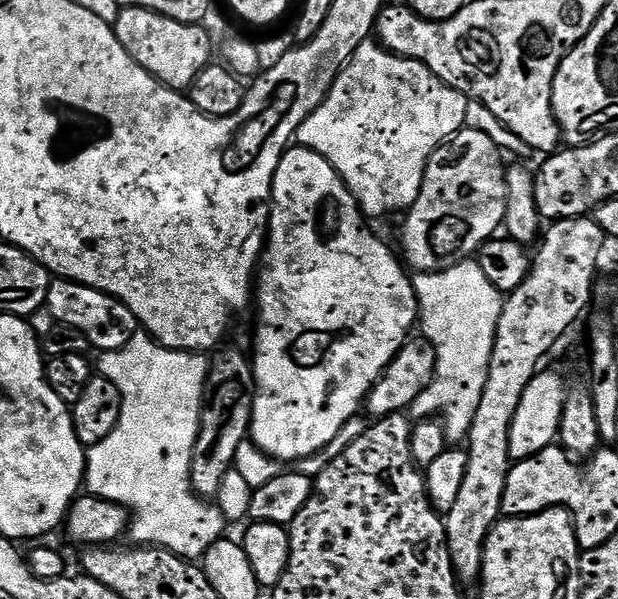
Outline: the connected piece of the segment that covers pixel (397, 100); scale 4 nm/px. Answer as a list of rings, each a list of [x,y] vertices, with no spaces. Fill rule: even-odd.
[[[375,41],[363,42],[344,65],[344,71],[334,80],[326,100],[296,129],[295,141],[318,152],[342,176],[346,188],[360,205],[365,219],[384,218],[387,214],[407,212],[422,192],[428,161],[449,138],[465,129],[469,99],[450,88],[424,62],[400,58]]]

